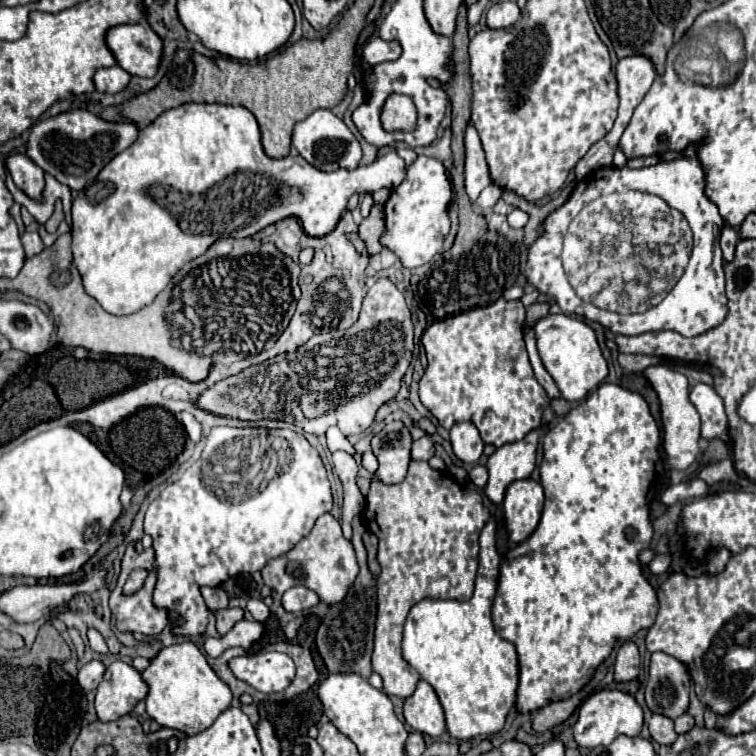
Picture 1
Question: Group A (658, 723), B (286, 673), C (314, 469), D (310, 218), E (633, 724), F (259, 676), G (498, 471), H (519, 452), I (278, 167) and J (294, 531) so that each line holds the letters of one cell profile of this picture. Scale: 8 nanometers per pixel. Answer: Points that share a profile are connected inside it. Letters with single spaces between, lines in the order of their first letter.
A
B F
C J
D I
E
G H

